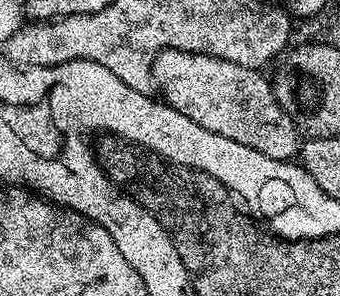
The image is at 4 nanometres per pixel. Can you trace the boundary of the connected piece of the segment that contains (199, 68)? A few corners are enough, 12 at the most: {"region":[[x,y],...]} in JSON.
{"region":[[162,48],[158,95],[213,135],[274,160],[299,127],[258,68]]}

